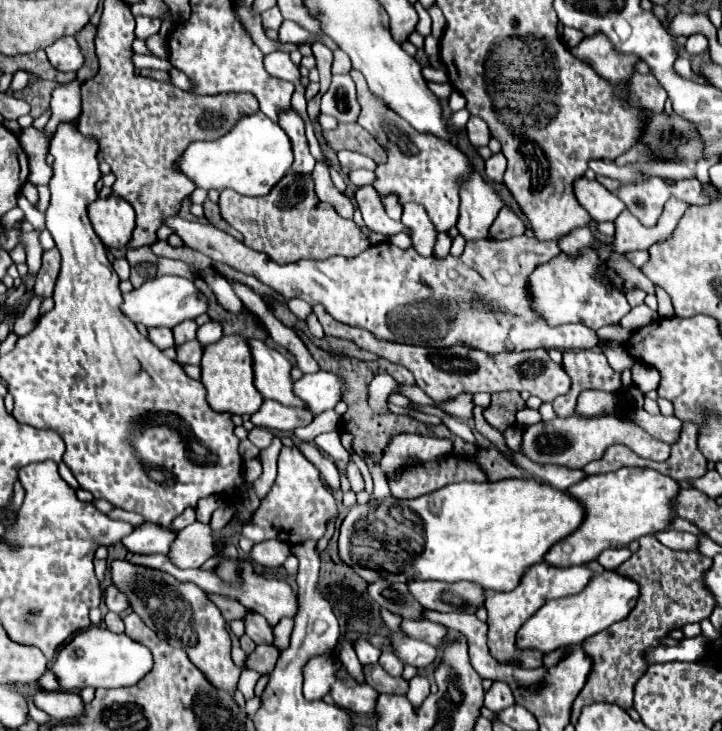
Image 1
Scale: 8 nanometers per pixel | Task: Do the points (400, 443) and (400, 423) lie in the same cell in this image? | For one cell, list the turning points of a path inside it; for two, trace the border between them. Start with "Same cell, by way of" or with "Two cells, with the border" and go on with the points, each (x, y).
Two cells, with the border (379, 462), (383, 448), (390, 442), (391, 436), (398, 433), (417, 433), (439, 438), (450, 438), (453, 441), (453, 454)

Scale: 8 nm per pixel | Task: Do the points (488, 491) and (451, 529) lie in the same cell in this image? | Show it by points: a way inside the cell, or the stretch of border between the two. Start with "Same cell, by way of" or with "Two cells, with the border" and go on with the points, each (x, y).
Same cell, by way of (476, 517)

